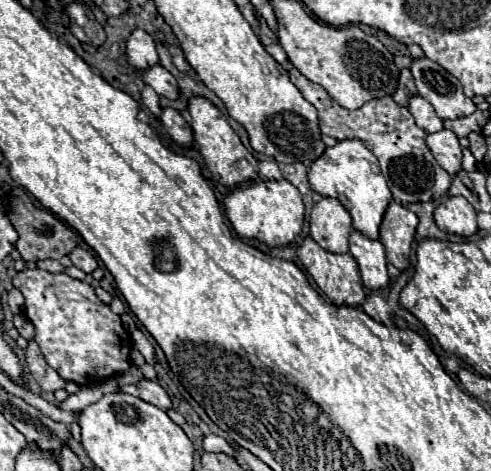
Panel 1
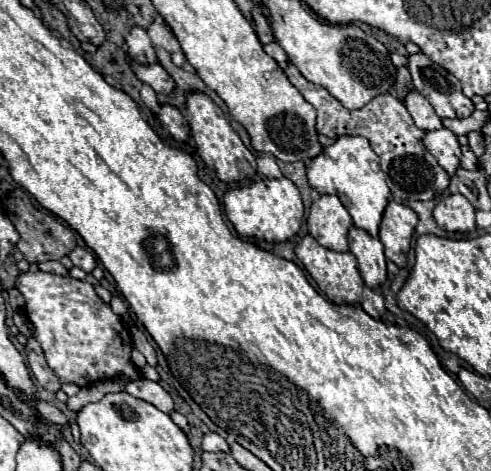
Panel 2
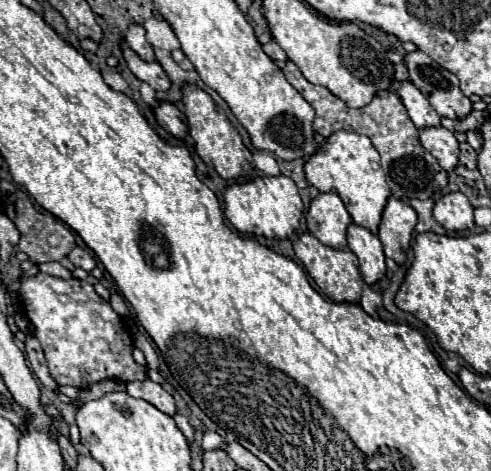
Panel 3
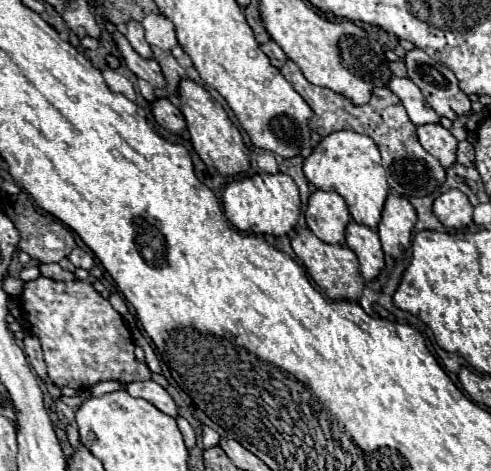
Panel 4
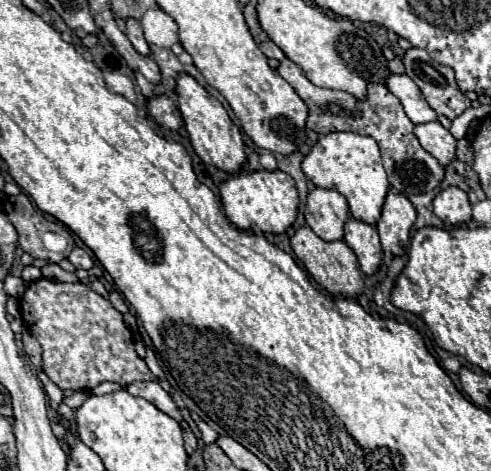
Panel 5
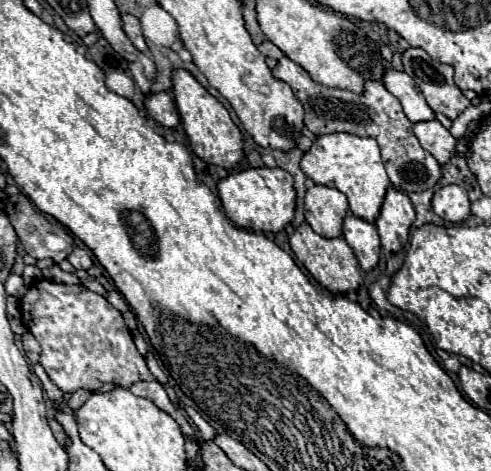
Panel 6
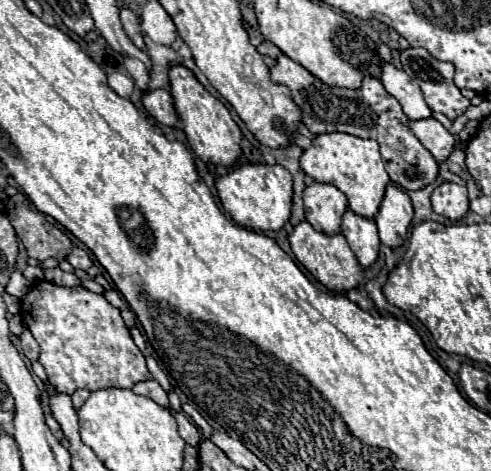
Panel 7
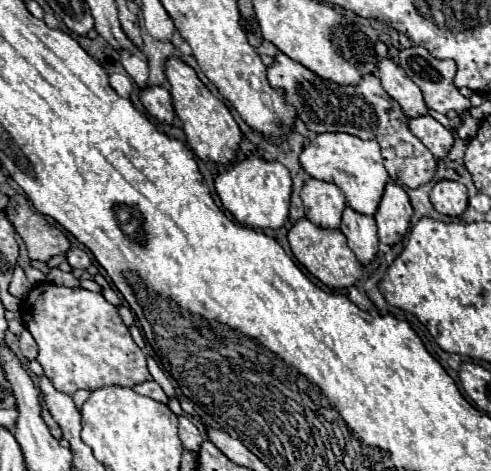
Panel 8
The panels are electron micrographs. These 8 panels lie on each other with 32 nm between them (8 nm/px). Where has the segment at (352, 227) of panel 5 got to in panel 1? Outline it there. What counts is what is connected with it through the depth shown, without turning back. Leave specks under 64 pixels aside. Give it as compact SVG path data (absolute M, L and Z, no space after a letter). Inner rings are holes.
M354 230L350 234L350 254L360 266L364 288L380 290L388 286L390 278L386 272L386 252L378 240L370 240Z

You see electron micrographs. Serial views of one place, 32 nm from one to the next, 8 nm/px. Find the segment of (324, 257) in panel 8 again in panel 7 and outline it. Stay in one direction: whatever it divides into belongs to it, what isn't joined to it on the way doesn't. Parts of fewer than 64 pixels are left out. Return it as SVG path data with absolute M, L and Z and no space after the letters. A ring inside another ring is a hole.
M306 220L300 222L294 232L290 234L290 246L292 252L296 256L296 260L320 282L324 284L328 290L332 292L348 292L352 288L356 288L362 282L362 268L354 256L354 252L350 250L346 238L342 234L322 234L318 230L314 230Z

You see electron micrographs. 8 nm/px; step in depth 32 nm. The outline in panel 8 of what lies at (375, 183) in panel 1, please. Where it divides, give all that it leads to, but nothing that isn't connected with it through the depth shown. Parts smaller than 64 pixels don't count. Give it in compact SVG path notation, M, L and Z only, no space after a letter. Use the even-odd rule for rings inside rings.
M332 132L332 134L318 134L300 154L302 168L316 180L336 184L348 200L348 206L360 214L372 216L382 200L384 186L388 184L390 176L384 168L380 146L376 140L360 140L350 134Z

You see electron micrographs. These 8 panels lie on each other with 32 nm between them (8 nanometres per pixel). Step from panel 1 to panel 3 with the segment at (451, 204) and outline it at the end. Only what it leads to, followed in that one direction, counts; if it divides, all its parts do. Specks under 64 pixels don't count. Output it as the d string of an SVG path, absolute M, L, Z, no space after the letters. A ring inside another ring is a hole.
M450 192L434 204L434 218L446 230L472 230L474 208L462 192Z

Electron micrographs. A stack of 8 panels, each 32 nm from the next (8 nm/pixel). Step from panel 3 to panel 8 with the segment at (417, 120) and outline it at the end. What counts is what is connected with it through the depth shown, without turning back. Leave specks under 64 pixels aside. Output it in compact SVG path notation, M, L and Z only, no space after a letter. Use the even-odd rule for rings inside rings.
M392 60L378 62L378 78L382 82L382 88L404 108L404 114L408 118L418 118L428 114L428 106L424 104L420 88Z

